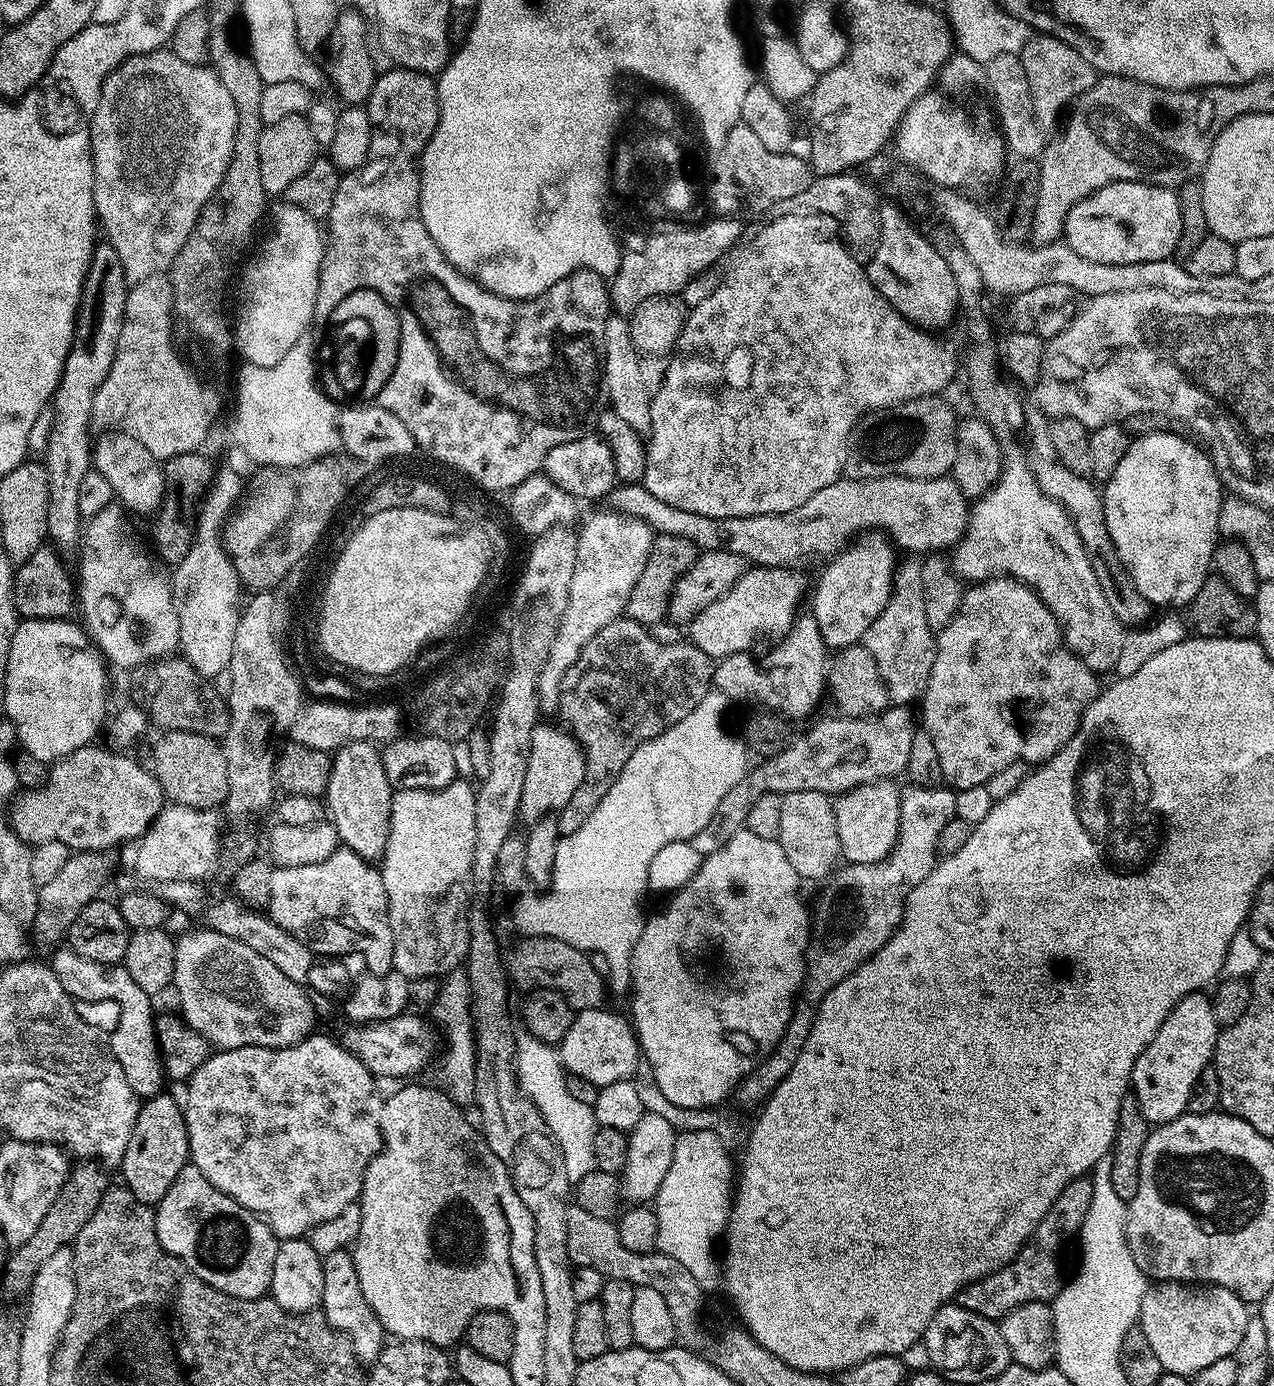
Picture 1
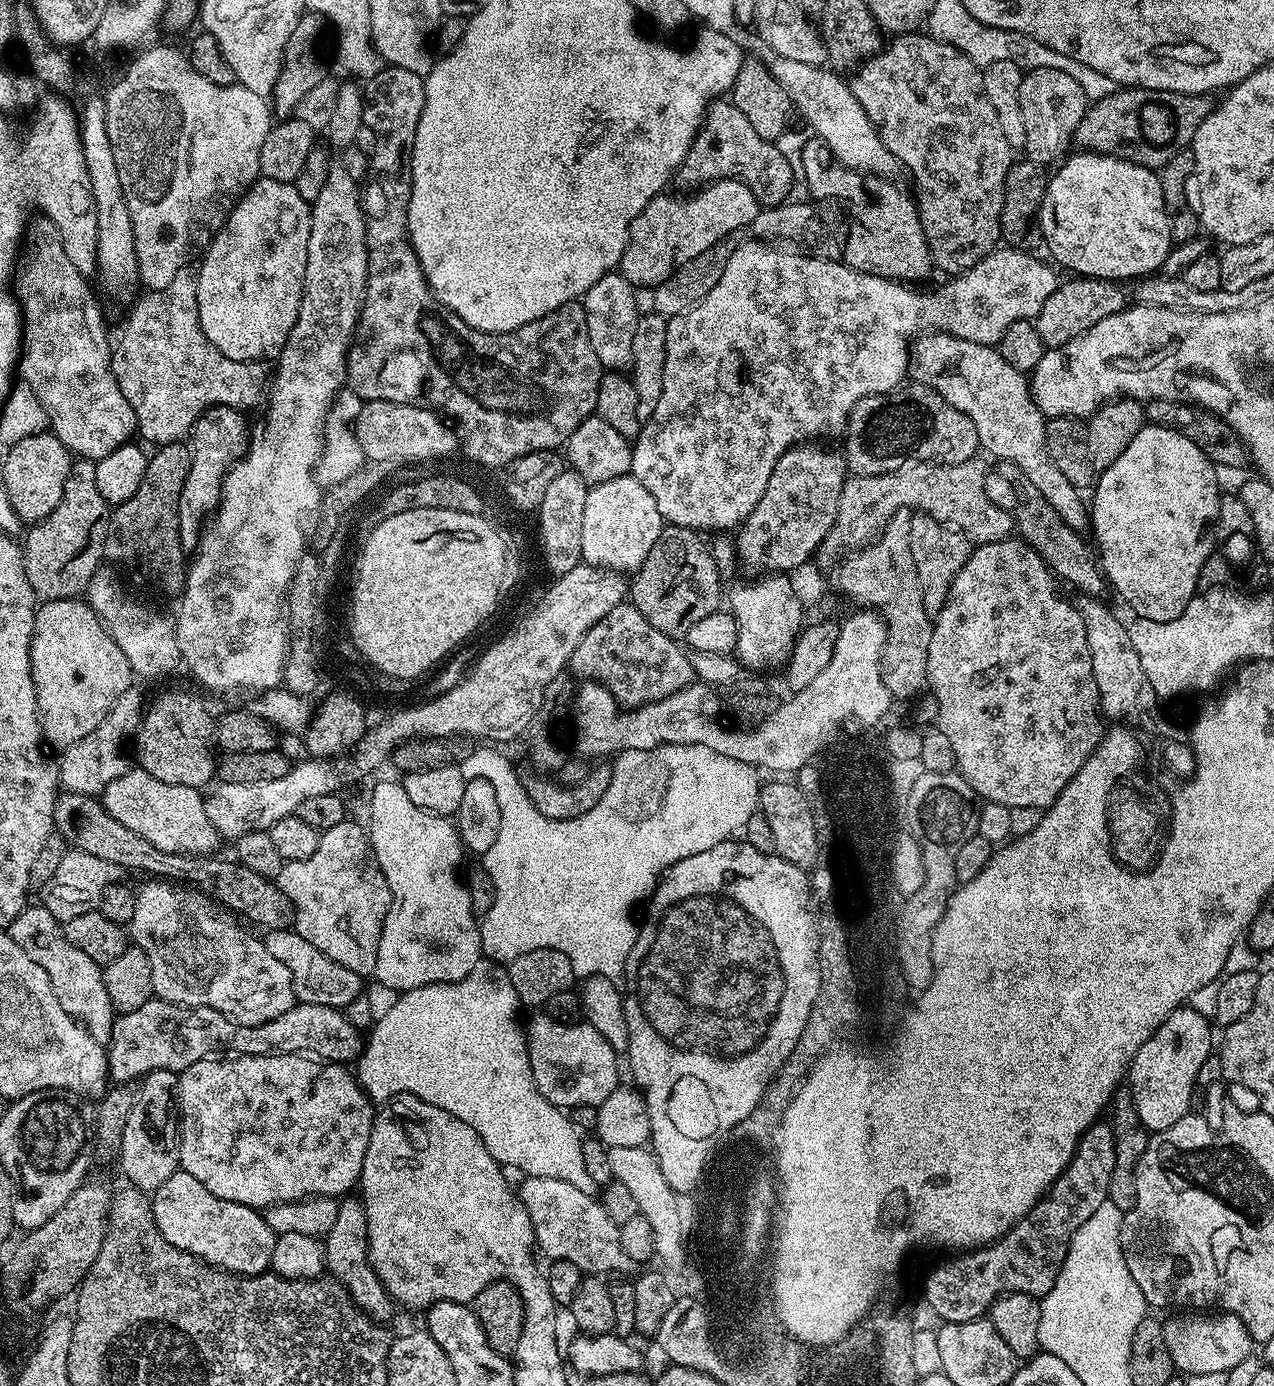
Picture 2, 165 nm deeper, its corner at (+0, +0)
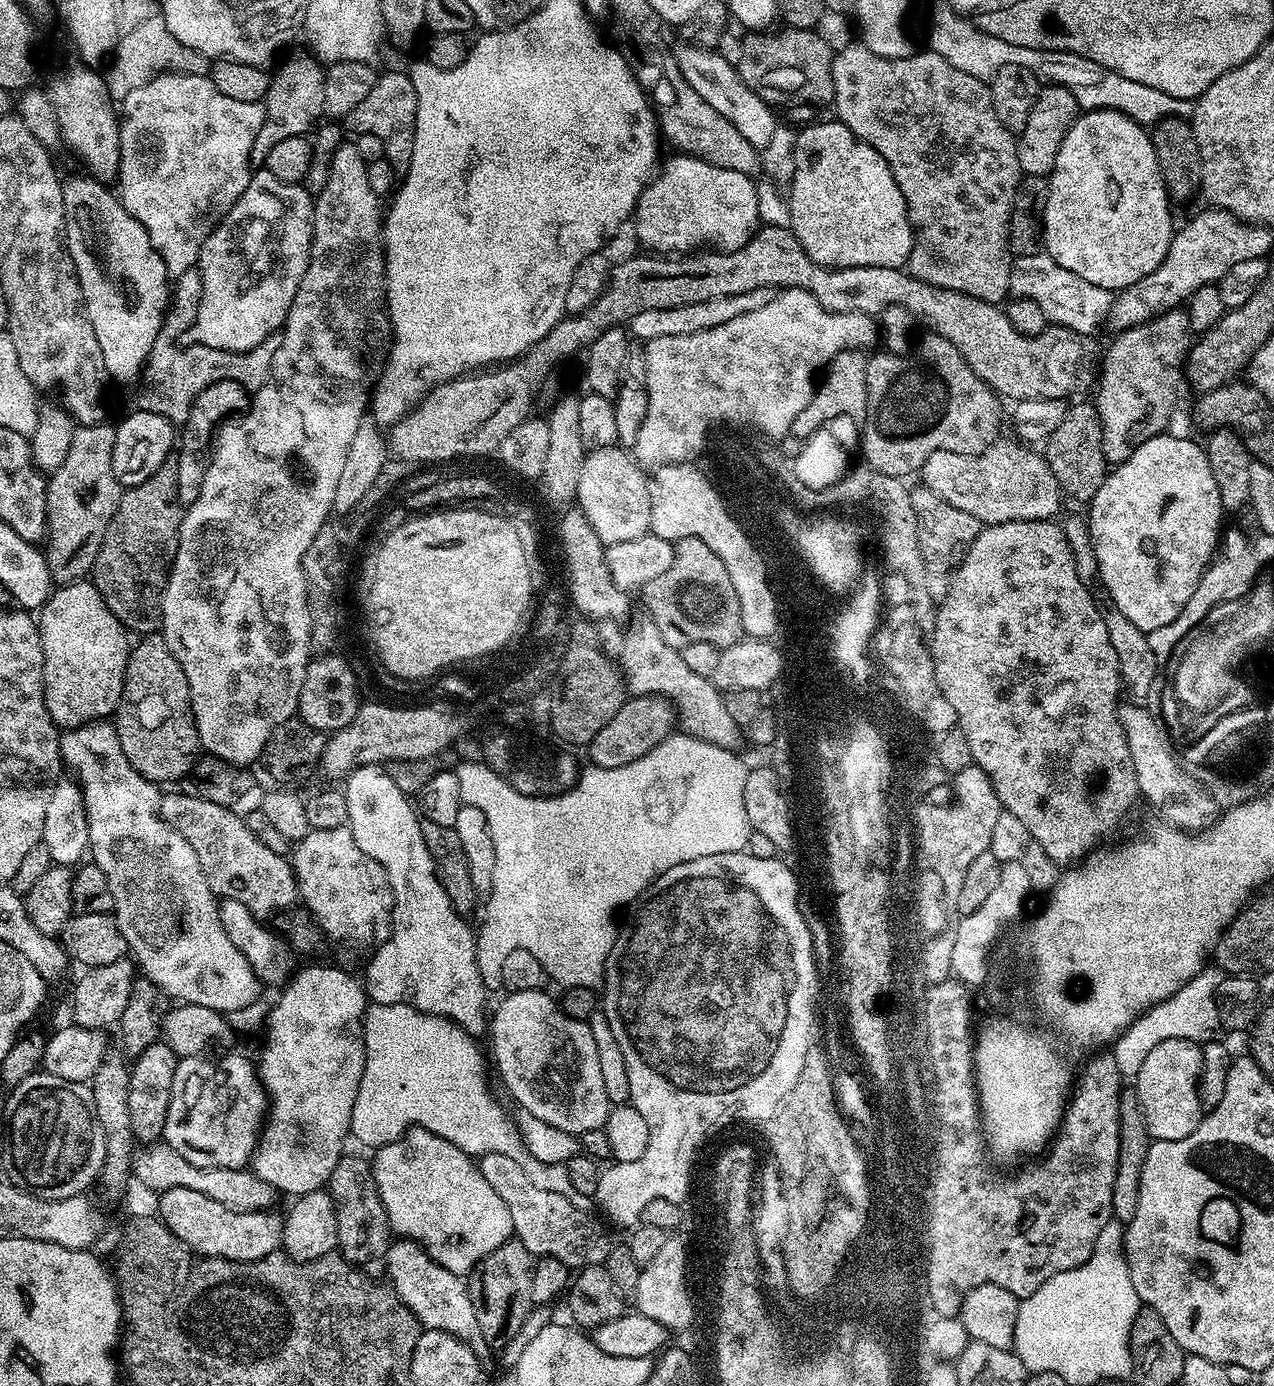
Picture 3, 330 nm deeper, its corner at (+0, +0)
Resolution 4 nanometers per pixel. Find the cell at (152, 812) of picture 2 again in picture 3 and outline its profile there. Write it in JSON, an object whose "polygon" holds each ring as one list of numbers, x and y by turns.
{"polygon":[[176,790,169,796,168,793,161,795,159,814,170,827,178,830,178,834,182,834,182,838,186,838,186,842,190,842,190,846,194,846,194,854,198,854,198,866,202,866,202,874,217,898,242,902,242,906,250,909,257,918,287,913,295,905,292,903,297,903,296,876,292,872,289,857,274,854,274,850,262,846,253,825,248,825,236,810,223,808,214,802,206,802,202,798,194,798,182,790]]}

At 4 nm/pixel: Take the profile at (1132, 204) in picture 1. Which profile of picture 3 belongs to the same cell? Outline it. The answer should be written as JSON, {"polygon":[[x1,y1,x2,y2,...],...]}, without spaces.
{"polygon":[[1114,110,1081,111,1066,138,1062,138,1058,162,1054,162,1054,170,1048,177,1043,251,1058,266,1070,270,1070,274,1078,274,1078,278,1086,278,1086,282,1094,282,1094,286,1107,292,1119,293,1162,266,1174,235,1168,204,1170,197,1149,129]]}

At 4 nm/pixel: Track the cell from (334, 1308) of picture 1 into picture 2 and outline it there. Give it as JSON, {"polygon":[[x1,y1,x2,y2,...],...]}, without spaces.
{"polygon":[[348,1194,340,1200,334,1226,330,1226,330,1230,322,1238,322,1243,327,1275,346,1289,352,1303,362,1309,370,1319,375,1320,377,1324,387,1325,388,1319,398,1311,398,1305,378,1278,368,1257,368,1227,363,1199]]}

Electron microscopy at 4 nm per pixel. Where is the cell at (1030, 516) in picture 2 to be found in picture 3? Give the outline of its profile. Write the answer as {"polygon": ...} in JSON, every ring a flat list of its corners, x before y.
{"polygon":[[1083,515,1068,516,1062,520,1062,527,1066,534,1066,542,1074,554,1074,566,1078,570,1078,578,1082,578,1082,582,1092,593,1094,602,1102,614,1102,622,1106,622,1106,634,1110,634,1110,646,1114,646,1114,654,1118,654,1120,679,1123,687,1127,691,1128,688,1132,691,1131,699,1133,701,1147,701,1147,696,1152,692,1152,679,1155,678,1156,667,1158,667,1156,656,1150,650,1148,633,1138,630,1138,626,1134,626,1134,622,1130,622,1130,618,1126,618,1126,614,1122,614,1122,610,1118,610,1118,606,1114,606,1114,598,1110,598,1110,594,1101,584,1098,558,1092,545,1092,531,1088,528,1087,519]]}

